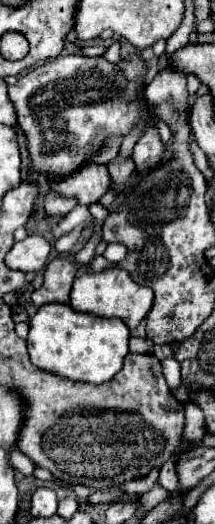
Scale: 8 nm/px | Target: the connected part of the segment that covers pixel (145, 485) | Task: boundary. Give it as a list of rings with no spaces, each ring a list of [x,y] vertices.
[[[154,468],[145,478],[130,480],[122,483],[121,485],[112,485],[101,490],[109,491],[114,487],[114,489],[121,489],[122,491],[131,495],[141,495],[152,489],[158,480],[159,472],[159,468]]]

